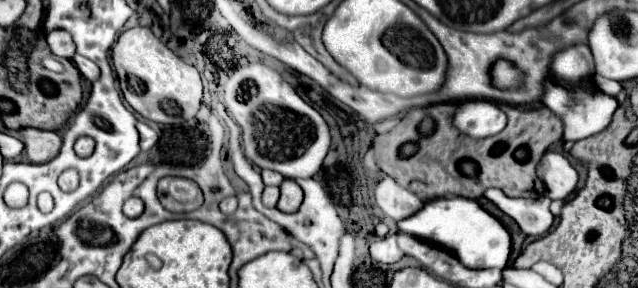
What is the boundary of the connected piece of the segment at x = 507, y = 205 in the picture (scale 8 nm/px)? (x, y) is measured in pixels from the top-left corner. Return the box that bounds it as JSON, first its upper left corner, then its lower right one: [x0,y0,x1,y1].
[484,187,554,235]

